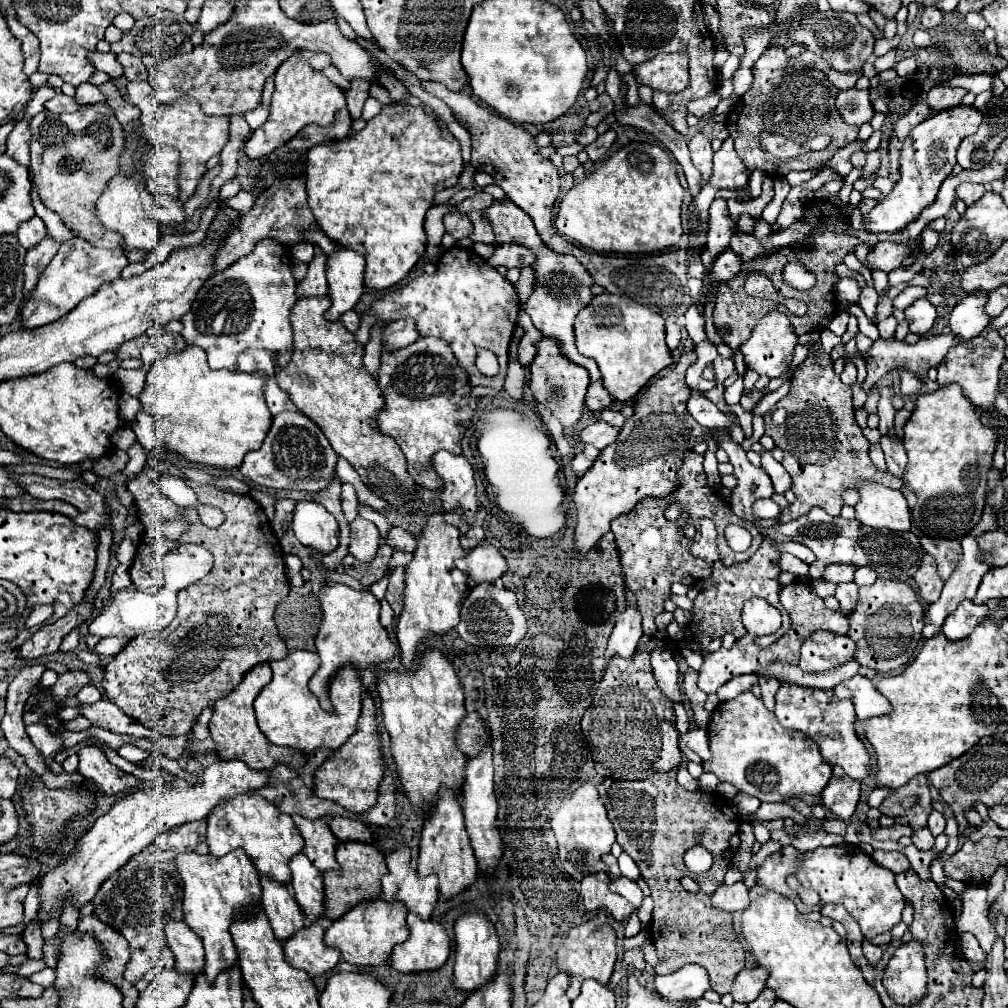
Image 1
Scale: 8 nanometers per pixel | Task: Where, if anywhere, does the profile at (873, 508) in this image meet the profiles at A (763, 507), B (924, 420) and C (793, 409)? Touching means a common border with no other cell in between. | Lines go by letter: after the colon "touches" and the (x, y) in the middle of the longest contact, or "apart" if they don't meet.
A: apart
B: touches (910, 521)
C: touches (879, 484)

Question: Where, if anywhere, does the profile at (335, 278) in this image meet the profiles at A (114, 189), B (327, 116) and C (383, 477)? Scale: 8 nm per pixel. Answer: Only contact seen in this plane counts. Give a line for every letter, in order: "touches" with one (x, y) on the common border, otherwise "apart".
A: apart
B: apart
C: touches (327, 309)

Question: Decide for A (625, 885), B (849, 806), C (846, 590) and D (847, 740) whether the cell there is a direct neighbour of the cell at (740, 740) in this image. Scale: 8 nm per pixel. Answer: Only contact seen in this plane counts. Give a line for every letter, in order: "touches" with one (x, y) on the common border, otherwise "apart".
A: apart
B: touches (829, 780)
C: apart
D: touches (802, 733)

